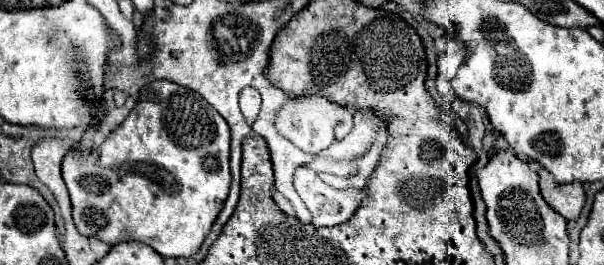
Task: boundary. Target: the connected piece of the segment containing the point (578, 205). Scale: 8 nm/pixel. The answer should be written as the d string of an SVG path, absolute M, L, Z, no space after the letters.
M539 168L539 188L547 204L567 220L577 220L585 206L585 186L579 182L559 184L547 170Z

